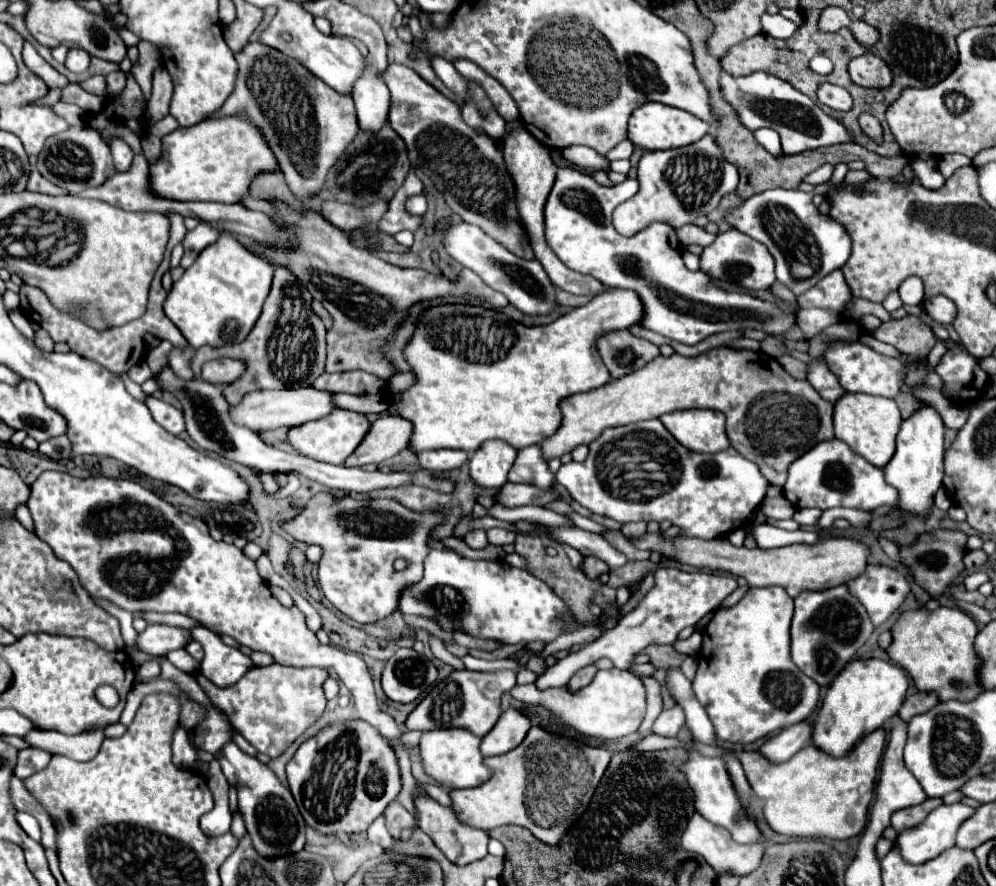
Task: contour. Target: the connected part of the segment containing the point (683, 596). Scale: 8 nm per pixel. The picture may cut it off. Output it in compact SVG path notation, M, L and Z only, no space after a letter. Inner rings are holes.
M660 567L654 575L654 587L640 601L640 605L634 611L630 611L628 615L624 615L618 621L618 625L614 629L608 629L600 639L596 639L594 643L590 643L588 647L584 647L578 653L566 655L554 667L546 669L546 673L540 675L536 681L538 689L566 685L578 669L598 661L600 657L608 657L614 663L614 667L618 667L618 669L628 669L632 665L634 655L640 649L644 649L652 643L658 643L658 645L674 643L678 639L678 633L684 627L696 625L704 615L708 615L710 611L720 607L720 603L736 587L738 587L736 579L728 577L728 575L712 575L712 573L702 573L702 571L686 573L676 567Z

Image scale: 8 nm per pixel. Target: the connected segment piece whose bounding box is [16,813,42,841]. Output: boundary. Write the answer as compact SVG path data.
M16 813L16 819L18 819L20 827L22 827L34 841L40 841L40 839L42 839L40 825L38 825L38 821L36 821L30 813Z

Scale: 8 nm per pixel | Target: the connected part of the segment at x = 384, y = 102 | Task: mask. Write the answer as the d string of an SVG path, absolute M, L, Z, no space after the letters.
M372 75L370 81L356 81L354 103L356 103L358 123L362 129L376 131L380 129L380 125L388 121L390 93L388 87L382 83L382 79L378 79L378 75Z

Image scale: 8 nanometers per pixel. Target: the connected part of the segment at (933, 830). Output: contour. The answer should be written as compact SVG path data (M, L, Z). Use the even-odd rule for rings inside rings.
M964 803L940 805L916 829L898 833L896 843L900 845L904 861L918 865L954 847L960 825L974 813L976 809Z

